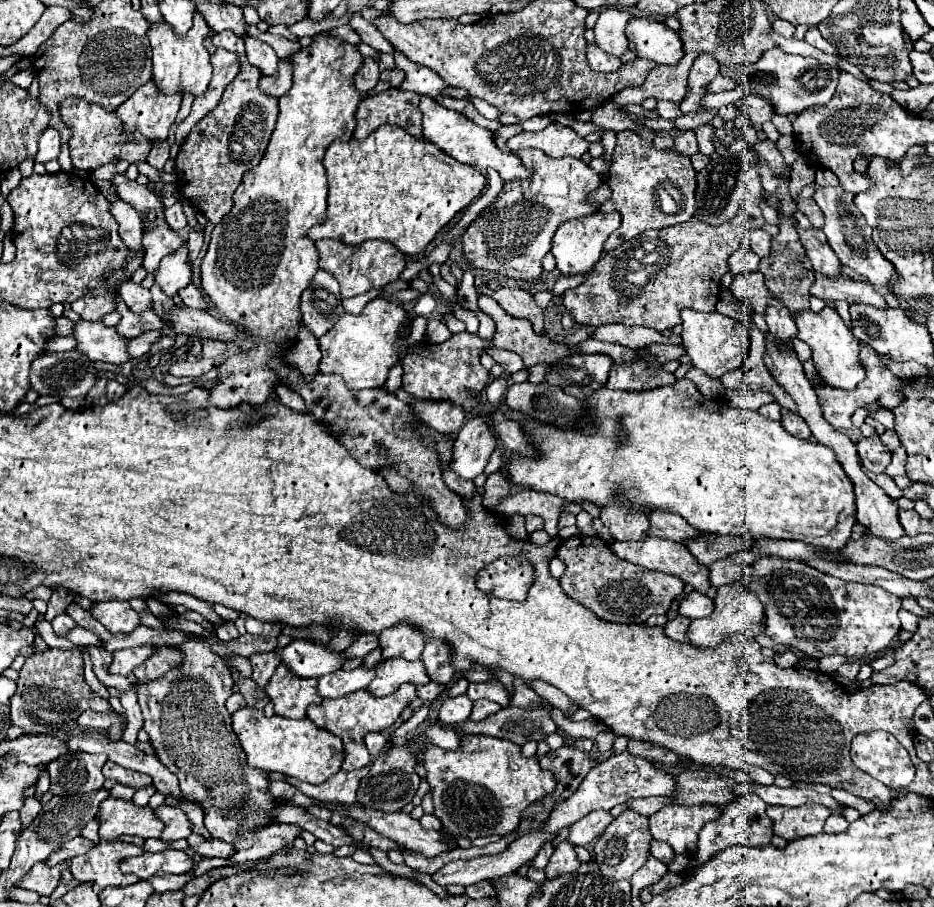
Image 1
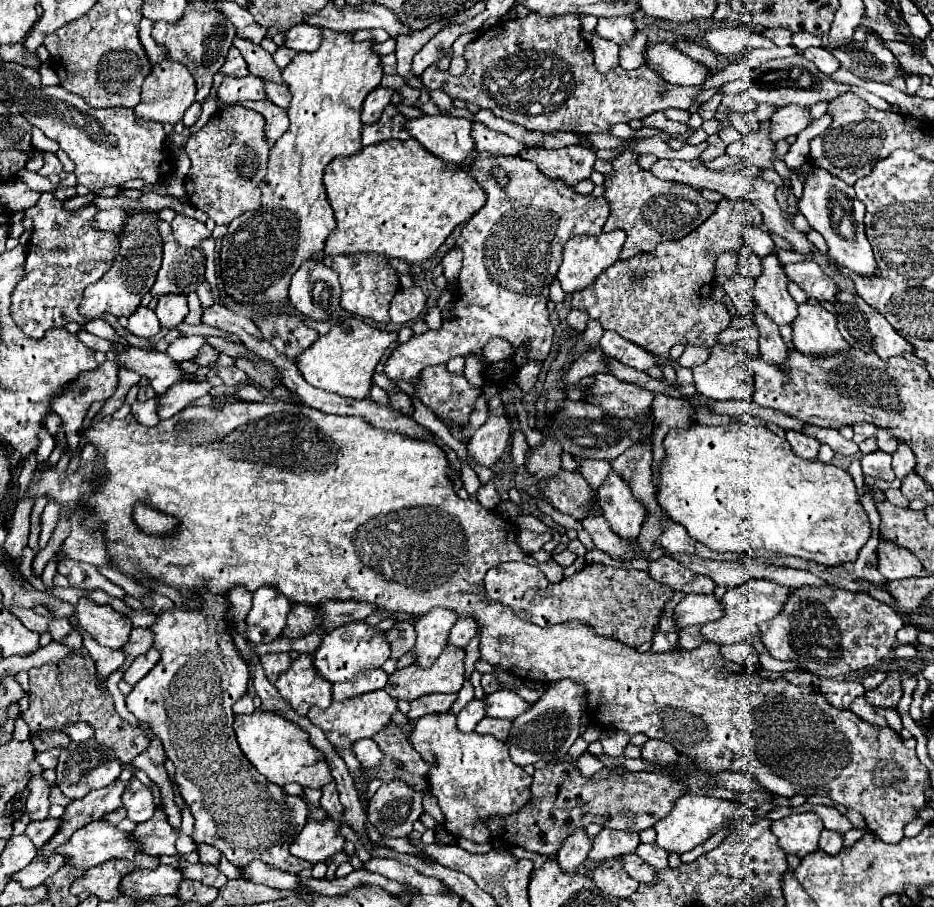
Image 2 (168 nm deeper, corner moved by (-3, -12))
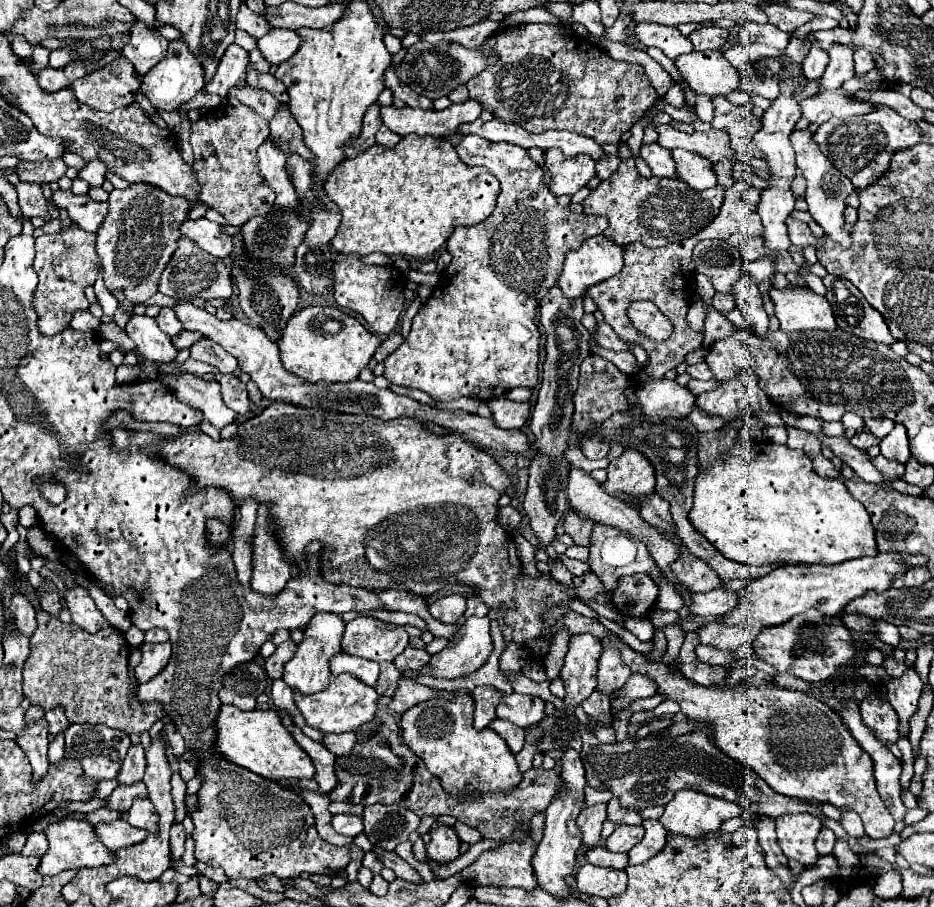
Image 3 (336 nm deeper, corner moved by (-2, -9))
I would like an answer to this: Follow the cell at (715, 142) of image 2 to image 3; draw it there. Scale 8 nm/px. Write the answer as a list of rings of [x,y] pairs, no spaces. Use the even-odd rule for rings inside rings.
[[[728,161],[716,163],[716,165],[714,165],[714,173],[716,173],[716,177],[718,177],[718,183],[720,183],[724,189],[728,189],[728,187],[734,185],[734,179],[732,179],[732,165],[730,165]]]

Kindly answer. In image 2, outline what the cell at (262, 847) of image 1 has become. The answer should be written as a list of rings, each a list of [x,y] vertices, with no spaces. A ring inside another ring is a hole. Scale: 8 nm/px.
[[[307,822],[305,828],[291,842],[289,852],[307,862],[325,862],[335,852],[343,850],[345,838],[337,834],[339,824],[327,822]]]

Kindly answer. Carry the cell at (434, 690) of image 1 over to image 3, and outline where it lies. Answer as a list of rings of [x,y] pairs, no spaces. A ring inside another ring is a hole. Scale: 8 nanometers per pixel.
[[[400,677],[400,679],[398,679],[398,689],[396,689],[396,693],[394,693],[388,709],[400,715],[400,713],[404,713],[408,707],[412,707],[412,705],[416,705],[416,703],[420,703],[420,701],[424,701],[424,699],[436,697],[436,695],[440,695],[440,697],[452,697],[452,691],[432,691],[432,689],[428,689],[428,687],[424,687],[424,685],[418,685],[418,683],[412,681],[412,679]]]

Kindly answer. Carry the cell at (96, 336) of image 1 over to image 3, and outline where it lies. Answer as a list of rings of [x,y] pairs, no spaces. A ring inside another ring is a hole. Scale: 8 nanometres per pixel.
[[[190,373],[164,375],[160,381],[178,397],[178,401],[202,411],[204,421],[208,421],[218,431],[234,423],[238,417],[232,409],[224,405],[218,381],[204,381]]]

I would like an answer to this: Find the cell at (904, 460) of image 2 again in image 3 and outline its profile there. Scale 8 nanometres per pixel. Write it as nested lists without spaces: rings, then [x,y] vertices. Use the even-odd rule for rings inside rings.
[[[896,423],[894,429],[882,439],[880,443],[880,451],[884,457],[888,459],[896,459],[900,463],[906,463],[906,459],[912,457],[910,447],[908,447],[908,435],[906,435],[906,427]]]

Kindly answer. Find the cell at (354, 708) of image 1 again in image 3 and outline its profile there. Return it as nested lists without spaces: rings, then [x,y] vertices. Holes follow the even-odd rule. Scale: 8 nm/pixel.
[[[350,673],[330,675],[328,687],[318,693],[304,695],[300,691],[294,691],[294,701],[296,701],[296,707],[302,713],[304,721],[322,733],[356,731],[356,727],[360,727],[362,723],[368,723],[378,709],[378,693],[374,691],[374,687],[360,683],[360,679],[356,679]]]

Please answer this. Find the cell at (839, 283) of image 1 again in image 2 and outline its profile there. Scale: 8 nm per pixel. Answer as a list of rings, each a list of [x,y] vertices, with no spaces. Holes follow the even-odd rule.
[[[817,262],[787,264],[785,272],[809,298],[827,300],[827,302],[835,304],[837,294],[841,292],[841,288],[831,278],[827,278],[827,274],[823,272],[823,268]]]

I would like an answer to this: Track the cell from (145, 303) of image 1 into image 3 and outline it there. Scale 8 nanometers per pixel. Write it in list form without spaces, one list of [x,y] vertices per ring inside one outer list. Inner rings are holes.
[[[134,315],[126,323],[128,337],[136,343],[136,349],[140,355],[154,363],[170,363],[176,359],[178,349],[170,341],[160,327],[156,327],[156,321],[146,315]]]

